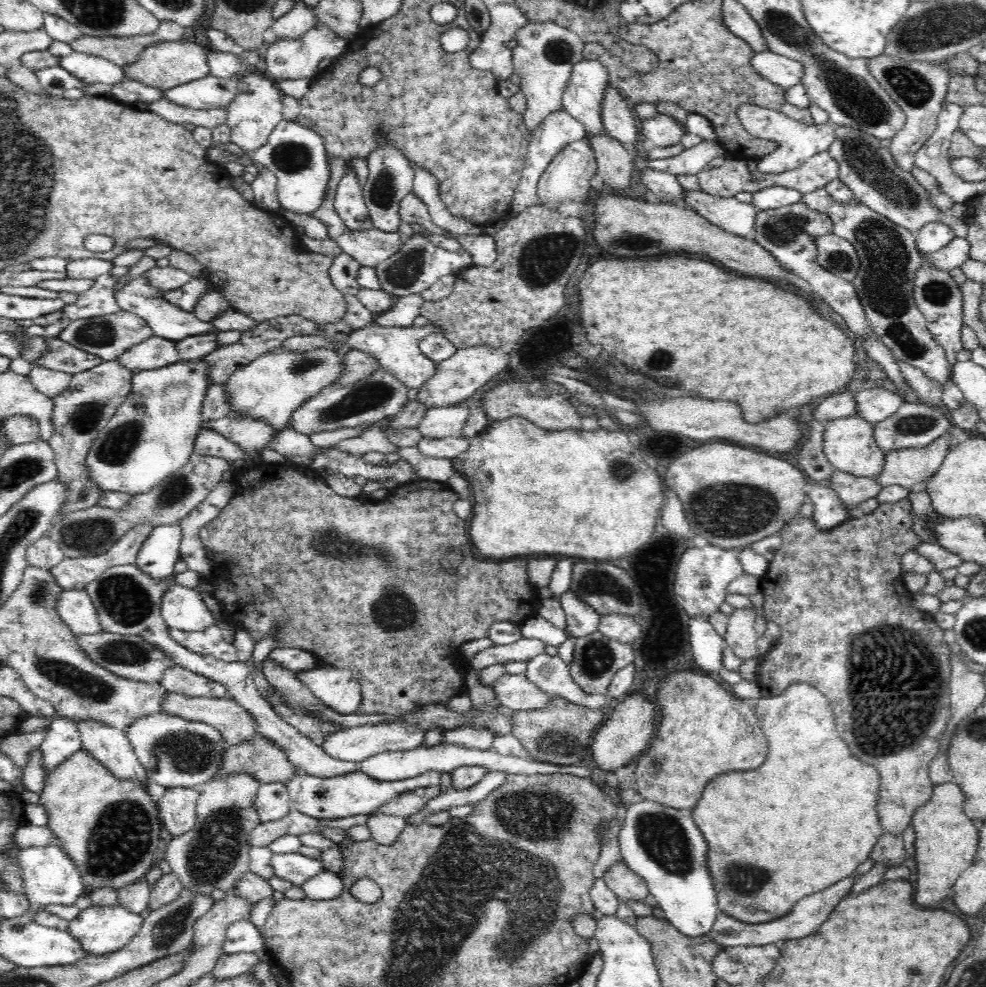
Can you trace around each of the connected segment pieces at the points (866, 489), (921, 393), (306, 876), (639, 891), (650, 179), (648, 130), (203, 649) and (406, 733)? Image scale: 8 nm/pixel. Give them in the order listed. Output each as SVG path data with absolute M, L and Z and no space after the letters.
M834 472L830 478L826 481L816 482L819 483L820 486L829 486L840 499L840 502L848 509L854 508L858 506L858 504L862 504L864 500L868 500L868 498L874 498L879 492L880 489L884 486L880 486L876 478L868 478L868 477L854 477L852 474L847 474L844 472Z
M894 359L900 366L901 375L905 378L905 381L916 391L914 395L918 399L922 399L924 405L943 408L942 394L944 387L940 386L934 379L928 378L921 369L912 367L912 365L900 361L900 359Z
M300 852L273 854L270 865L275 876L288 880L291 884L300 888L304 882L325 872L322 861L303 856Z
M622 858L616 861L614 866L610 866L610 870L604 874L603 880L608 888L614 891L620 902L627 900L643 902L649 894L646 882L639 878Z
M640 168L638 173L642 173L642 180L640 184L646 186L646 192L649 197L660 198L664 202L678 202L684 201L684 187L676 179L676 175L657 171L654 169Z
M654 114L654 118L639 119L640 134L657 147L674 146L681 142L687 128L678 120L665 114Z
M220 622L212 624L202 632L186 632L169 628L169 635L180 645L196 654L211 656L226 662L238 661L238 650L233 643L226 641Z
M394 721L389 723L366 724L356 727L344 728L338 731L330 738L326 738L326 742L322 744L322 749L326 754L338 760L350 762L362 762L370 756L380 754L381 752L394 752L398 750L410 750L418 748L424 742L426 731L418 725L406 725L404 721Z

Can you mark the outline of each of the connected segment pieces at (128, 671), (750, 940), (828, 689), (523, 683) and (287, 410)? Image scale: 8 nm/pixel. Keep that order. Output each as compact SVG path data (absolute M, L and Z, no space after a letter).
M104 631L100 634L77 635L76 641L88 658L106 667L111 673L133 681L160 683L163 672L166 672L170 666L176 665L162 649L158 649L156 645L138 635L126 636Z
M844 878L840 882L836 882L834 886L812 894L808 898L802 898L802 902L798 902L798 906L792 908L790 914L781 916L770 922L761 923L745 923L739 921L737 918L731 917L722 910L718 913L714 921L712 930L709 936L722 947L736 947L736 946L767 946L768 944L783 944L786 940L795 940L796 938L804 938L814 934L824 920L828 918L828 914L836 908L836 904L844 898L844 894L850 892L850 886L854 884L854 878Z
M908 497L895 502L894 504L879 504L877 509L869 514L865 514L860 518L848 518L842 524L838 526L834 526L834 528L828 528L826 530L820 530L813 521L813 517L801 517L800 515L796 516L790 524L786 525L784 528L779 530L780 537L782 537L782 544L778 547L774 558L769 562L769 568L764 574L763 577L760 578L760 592L763 594L763 605L762 611L764 615L764 619L766 621L776 623L781 630L780 638L778 642L762 657L760 657L761 664L761 672L760 676L756 676L756 682L761 685L761 696L764 698L770 698L778 696L784 689L787 689L792 683L801 683L805 682L817 688L822 694L826 695L826 698L830 701L832 708L834 708L834 712L836 712L836 726L838 726L838 732L840 732L840 736L844 738L844 742L850 746L850 750L852 750L852 754L854 756L858 756L862 762L868 762L868 764L872 764L878 772L880 772L880 796L878 796L878 816L880 816L880 822L882 822L882 830L884 830L884 834L880 836L880 840L878 840L878 844L874 846L874 852L872 852L872 860L876 862L875 866L880 867L880 864L883 864L884 867L888 867L890 869L894 866L901 866L902 862L905 860L905 846L903 843L904 832L906 832L906 827L911 824L911 820L914 817L915 811L918 810L920 806L924 806L928 800L930 800L931 794L934 790L934 785L929 777L929 766L938 751L940 750L940 740L942 740L942 734L946 730L947 724L951 717L951 700L949 693L949 682L951 675L951 659L953 655L950 651L949 644L945 641L945 632L944 629L940 628L933 619L933 613L929 613L926 611L920 611L914 607L913 604L913 593L910 592L903 583L902 574L901 573L901 560L902 556L904 556L905 552L909 550L916 550L917 546L923 541L913 529L913 516L911 513L911 502Z
M505 673L495 680L493 687L502 708L507 711L542 710L550 706L552 696L530 682L525 673Z
M280 348L256 358L224 382L231 411L266 421L277 432L284 430L292 413L310 398L331 390L333 382L340 378L344 358L341 359L337 351L320 348L306 353L290 353L290 350Z

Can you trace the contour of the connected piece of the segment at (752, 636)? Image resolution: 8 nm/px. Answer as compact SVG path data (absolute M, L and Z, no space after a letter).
M737 608L730 614L726 634L726 647L744 660L758 658L756 642L759 635L755 631L756 611L753 608Z

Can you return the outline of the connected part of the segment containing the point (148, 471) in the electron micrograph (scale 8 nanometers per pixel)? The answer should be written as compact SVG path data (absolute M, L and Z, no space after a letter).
M200 360L133 374L132 389L108 424L94 439L87 466L94 484L103 491L142 494L185 466L202 425L203 401L209 386L208 364Z

